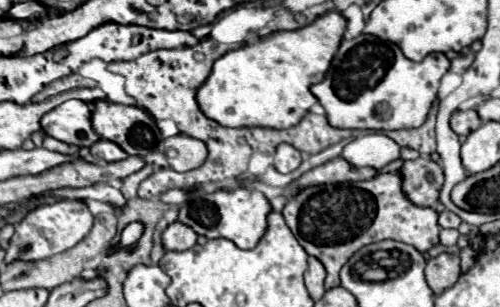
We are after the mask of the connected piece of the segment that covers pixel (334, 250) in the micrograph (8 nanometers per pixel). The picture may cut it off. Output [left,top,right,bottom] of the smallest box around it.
[283,174,441,290]

